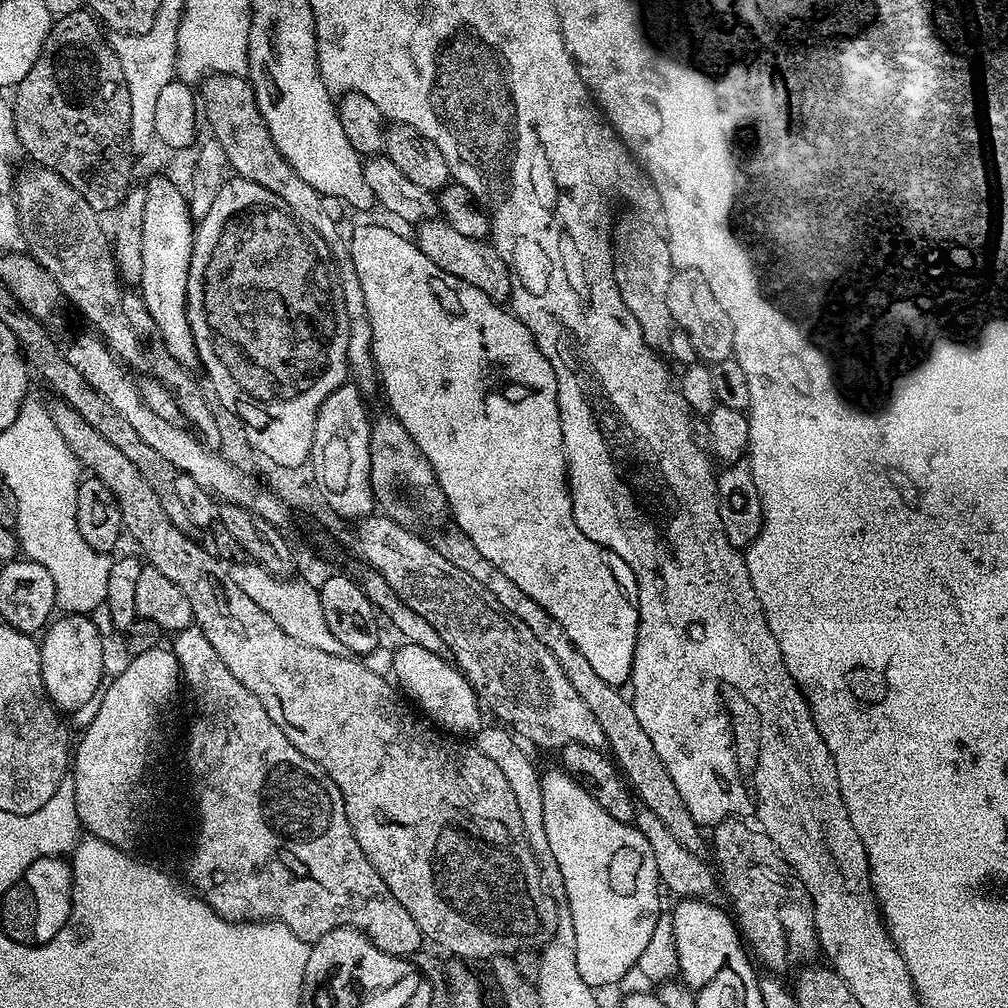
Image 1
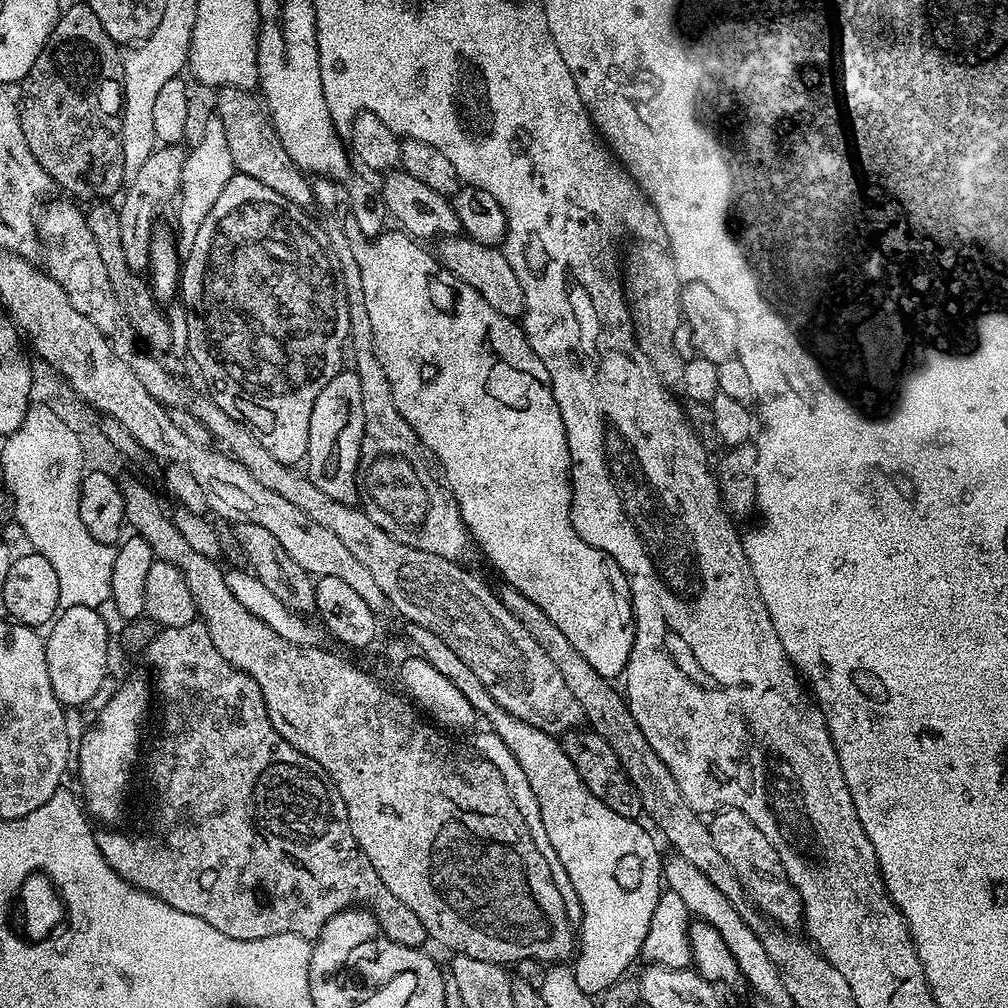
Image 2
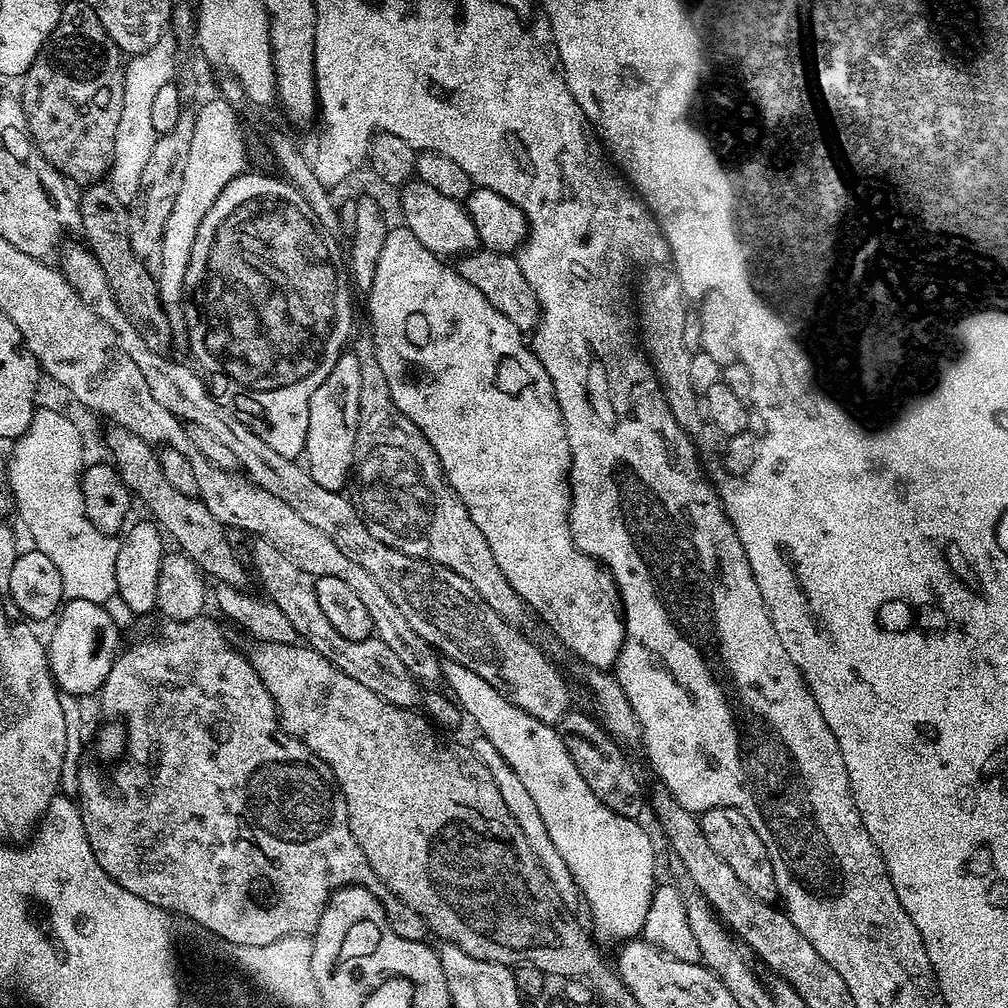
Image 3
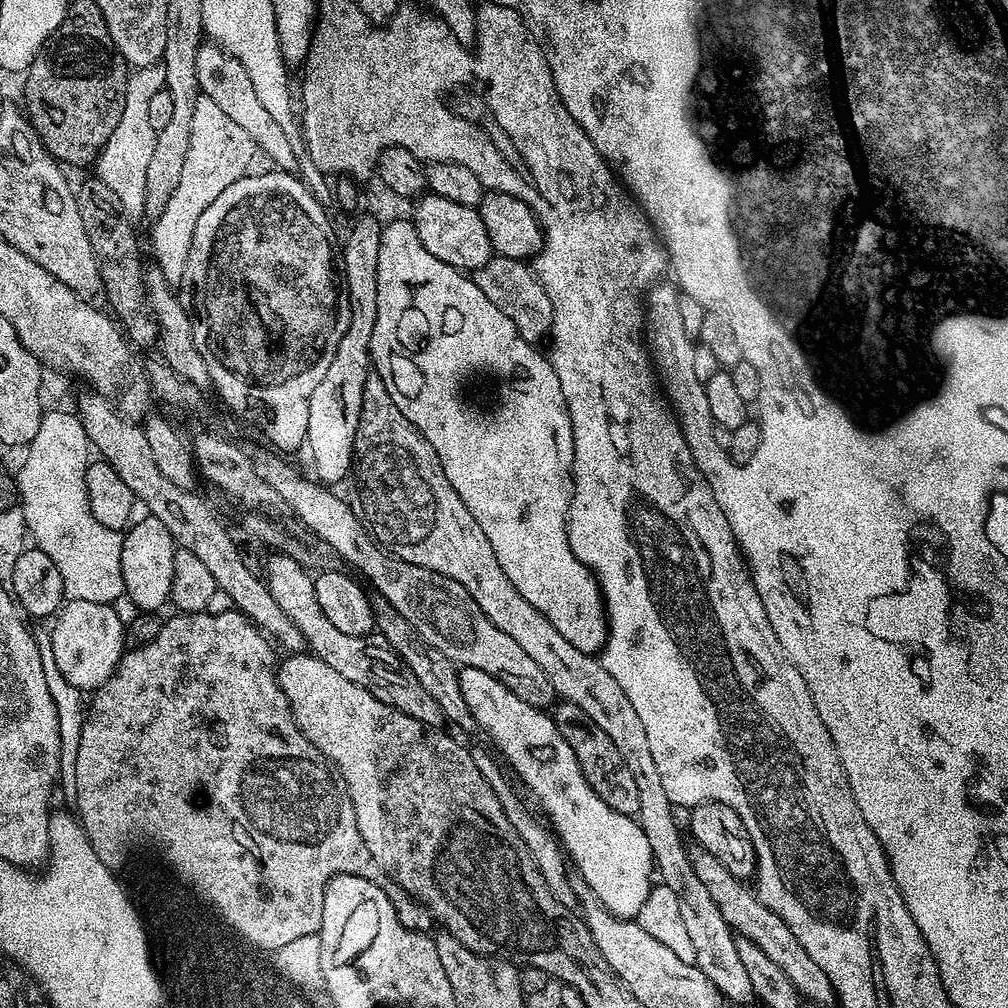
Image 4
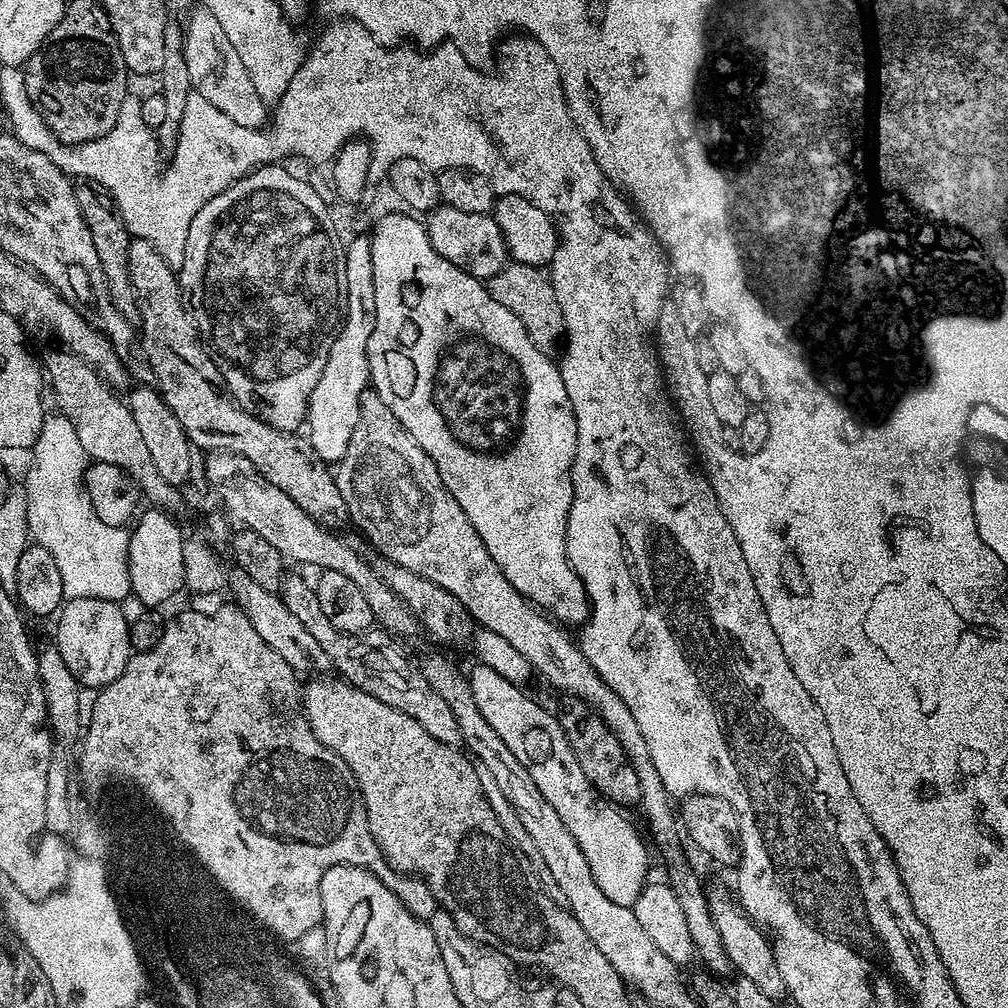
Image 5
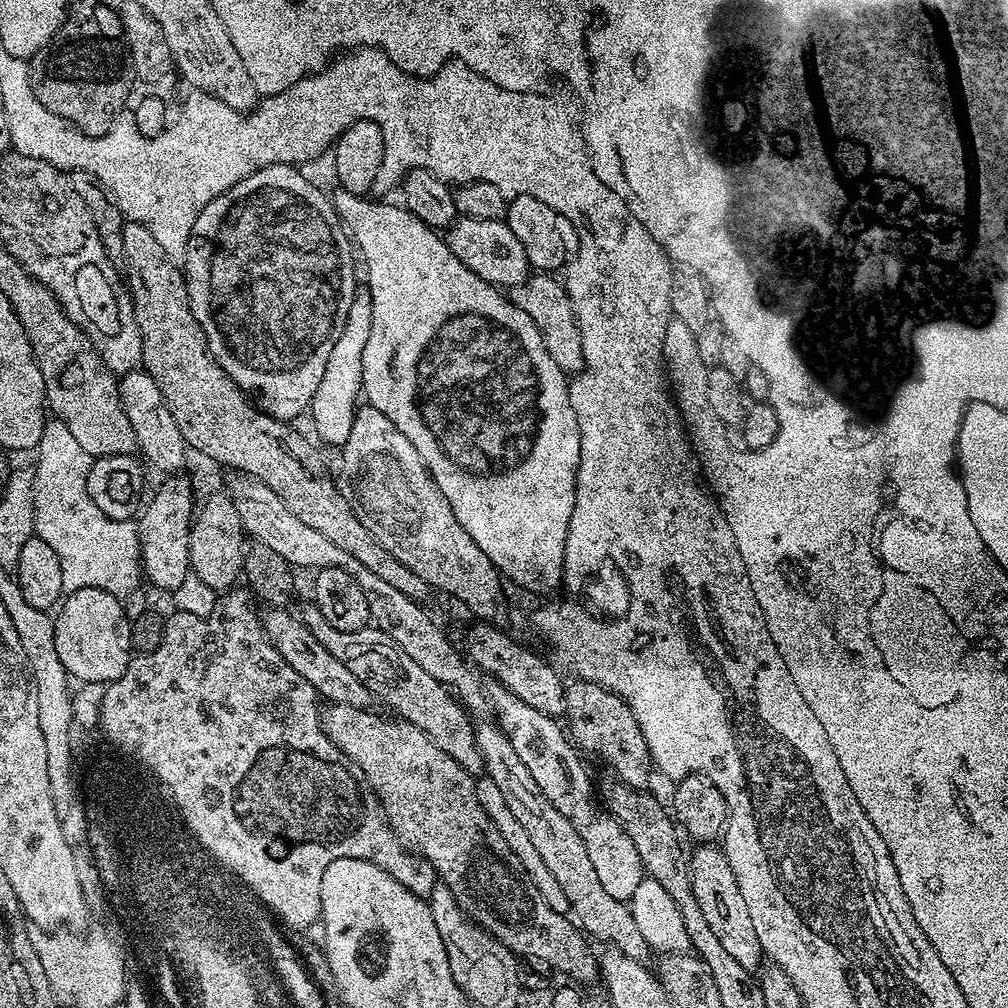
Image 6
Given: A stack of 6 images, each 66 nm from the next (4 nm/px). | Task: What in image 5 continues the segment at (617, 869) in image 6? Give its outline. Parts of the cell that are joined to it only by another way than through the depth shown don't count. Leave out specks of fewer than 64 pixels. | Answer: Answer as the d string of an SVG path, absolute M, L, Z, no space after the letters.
M477 663L475 667L473 672L467 673L467 678L470 694L474 694L474 703L478 705L482 718L490 722L498 738L502 738L502 742L506 742L506 747L513 752L514 758L526 766L542 798L554 806L566 830L574 834L574 842L578 842L586 862L590 862L594 882L602 886L602 894L606 894L610 902L634 905L649 879L649 845L646 840L644 845L635 826L620 813L623 811L612 801L605 800L590 778L582 774L582 766L578 766L578 758L574 758L574 750L570 750L570 742L566 742L559 719L553 713L551 716L538 701L531 700L521 685L506 682L498 670L490 670L490 666L482 663Z

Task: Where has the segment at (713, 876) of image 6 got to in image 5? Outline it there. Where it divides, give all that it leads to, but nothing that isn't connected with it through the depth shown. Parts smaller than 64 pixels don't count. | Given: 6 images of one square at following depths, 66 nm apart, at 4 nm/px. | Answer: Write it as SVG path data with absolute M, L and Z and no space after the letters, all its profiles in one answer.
M708 884L708 905L710 916L714 918L714 926L718 926L718 934L722 937L722 944L728 955L728 963L739 975L750 978L766 998L777 1002L788 996L788 987L778 971L778 962L772 949L772 941L766 935L765 929L757 924L740 906L740 901L733 889L724 884Z

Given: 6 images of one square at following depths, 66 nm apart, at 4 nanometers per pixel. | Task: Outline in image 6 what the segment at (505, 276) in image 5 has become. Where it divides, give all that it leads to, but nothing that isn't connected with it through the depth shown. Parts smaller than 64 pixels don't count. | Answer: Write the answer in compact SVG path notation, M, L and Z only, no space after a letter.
M529 275L528 279L510 288L510 298L514 306L522 310L522 314L530 314L530 322L538 326L546 342L546 350L550 350L550 358L554 358L558 370L562 370L565 374L575 374L584 368L582 336L578 330L578 322L574 318L574 310L568 292L555 275Z

